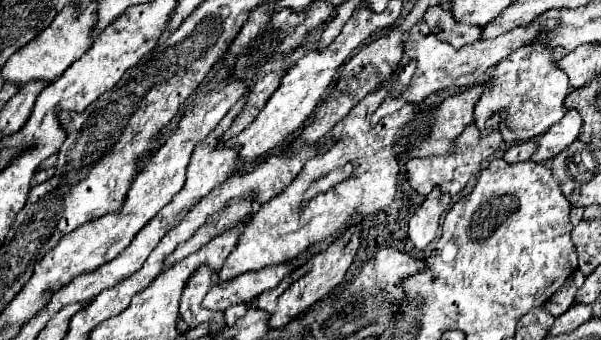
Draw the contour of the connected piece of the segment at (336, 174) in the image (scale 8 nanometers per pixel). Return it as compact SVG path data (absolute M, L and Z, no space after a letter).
M344 165L340 171L336 169L336 171L330 171L328 175L324 175L324 177L320 177L320 179L316 179L308 189L306 189L306 193L304 193L304 197L306 197L306 201L310 201L316 193L322 193L322 191L328 191L328 189L332 189L336 183L340 183L340 181L344 181L346 177L350 177L352 175L352 171L354 171L354 165Z

